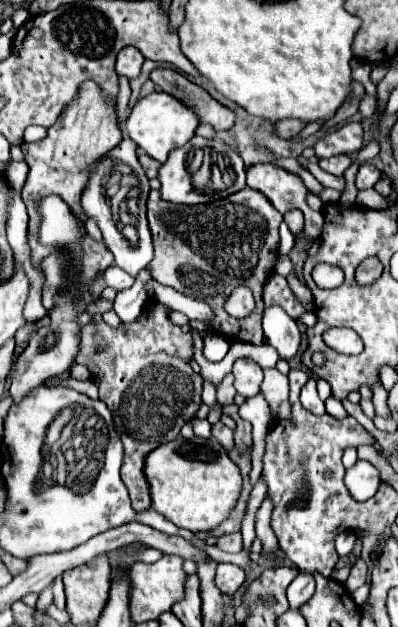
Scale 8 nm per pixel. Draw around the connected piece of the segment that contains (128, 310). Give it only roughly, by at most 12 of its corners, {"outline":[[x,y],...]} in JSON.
{"outline":[[140,271],[128,291],[120,291],[114,311],[124,323],[140,317],[148,301],[144,283],[148,271]]}

